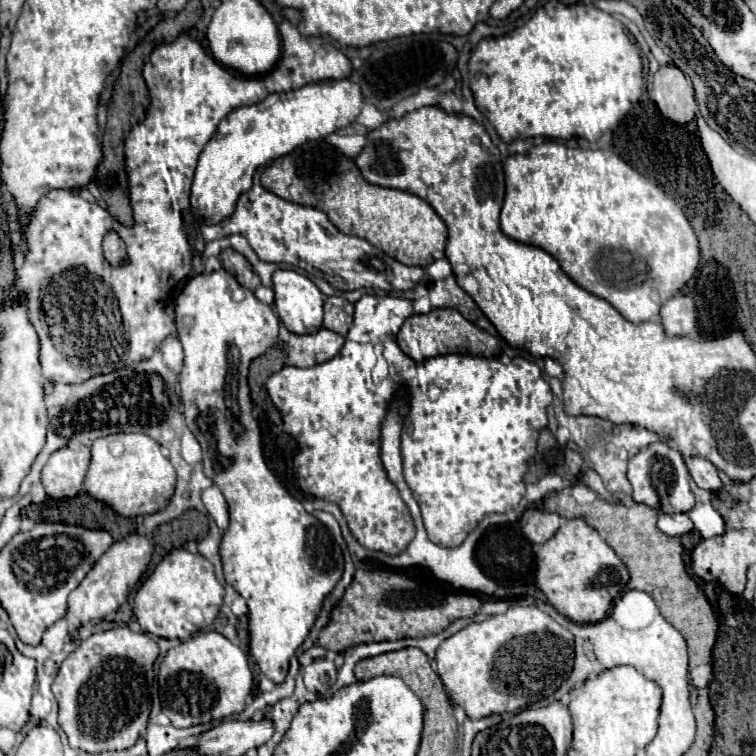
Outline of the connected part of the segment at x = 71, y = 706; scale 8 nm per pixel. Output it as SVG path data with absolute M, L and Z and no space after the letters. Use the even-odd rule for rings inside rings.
M118 626L100 634L92 634L84 640L60 666L58 676L52 684L52 692L60 704L60 728L66 732L72 748L86 752L104 750L126 750L134 746L140 732L148 724L152 700L148 684L154 680L154 660L158 658L158 644L152 636L132 632L128 626Z

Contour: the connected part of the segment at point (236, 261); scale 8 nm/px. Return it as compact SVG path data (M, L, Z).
M232 248L224 250L224 254L228 256L228 260L230 260L230 264L232 264L232 274L236 276L236 280L238 280L244 288L256 290L256 288L260 286L260 278L254 274L250 262L248 262L242 254L238 254L236 250L232 250Z

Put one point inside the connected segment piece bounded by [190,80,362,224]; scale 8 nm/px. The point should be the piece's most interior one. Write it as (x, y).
(250, 136)

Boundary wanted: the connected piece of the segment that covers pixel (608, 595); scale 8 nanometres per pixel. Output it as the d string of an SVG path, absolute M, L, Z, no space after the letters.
M582 518L566 520L538 552L538 588L560 614L578 624L604 620L608 616L612 600L624 590L628 580L630 576L626 564Z

